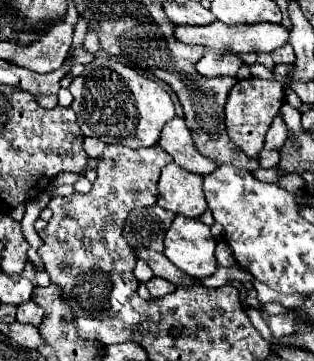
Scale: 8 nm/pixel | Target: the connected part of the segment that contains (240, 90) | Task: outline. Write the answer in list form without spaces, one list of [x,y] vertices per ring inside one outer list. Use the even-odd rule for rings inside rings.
[[[244,78],[238,80],[236,86],[228,94],[228,102],[224,106],[224,122],[230,140],[250,158],[256,158],[264,146],[264,136],[272,124],[272,118],[278,114],[284,104],[284,84],[278,80],[260,80],[260,78]]]

